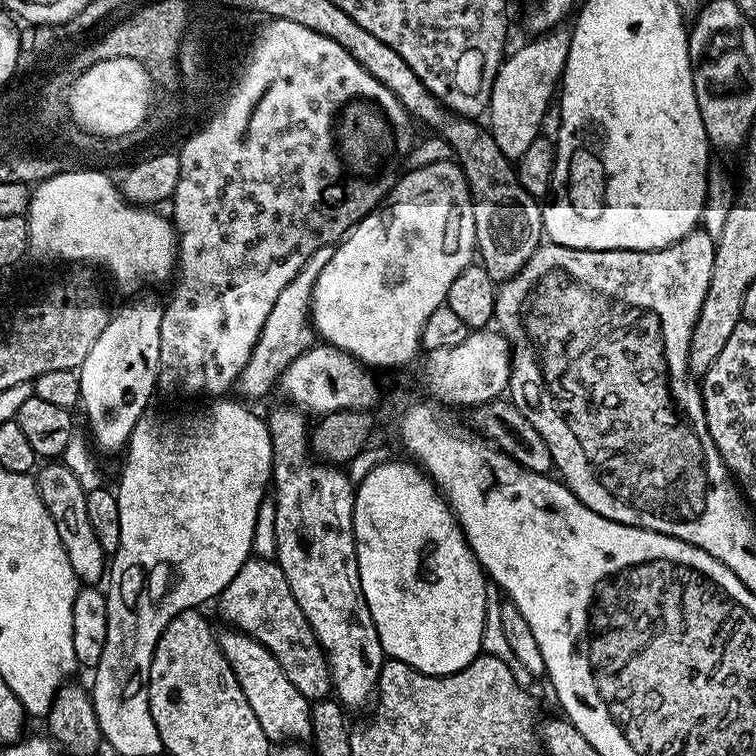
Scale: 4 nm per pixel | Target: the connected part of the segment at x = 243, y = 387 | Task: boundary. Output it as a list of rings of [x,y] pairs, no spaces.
[[[331,247],[314,250],[306,258],[306,262],[290,278],[290,286],[278,294],[274,301],[274,310],[266,318],[266,326],[262,326],[262,334],[258,334],[258,342],[250,354],[250,362],[242,370],[238,381],[238,392],[244,396],[264,396],[271,388],[277,385],[281,374],[301,354],[314,344],[314,329],[310,323],[310,305],[312,303],[312,291],[314,282],[318,282],[318,274],[330,262],[333,249]]]

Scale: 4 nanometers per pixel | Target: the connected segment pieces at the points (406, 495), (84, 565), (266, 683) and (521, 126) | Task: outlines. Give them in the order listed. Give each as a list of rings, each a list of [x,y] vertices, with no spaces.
[[[389,458],[355,485],[358,578],[385,657],[406,662],[406,666],[427,676],[449,676],[481,655],[490,584],[439,488],[415,463],[404,460]]]
[[[54,460],[45,464],[48,465],[44,467],[41,465],[34,479],[43,505],[46,506],[46,510],[50,510],[50,516],[54,519],[58,536],[70,558],[70,566],[81,585],[99,585],[106,576],[106,554],[98,538],[95,537],[94,530],[91,529],[90,518],[87,517],[87,492],[63,462]]]
[[[231,626],[225,629],[218,636],[220,649],[234,670],[234,678],[238,678],[238,686],[242,686],[242,694],[246,694],[246,702],[250,702],[250,710],[254,710],[254,718],[258,718],[258,726],[262,726],[262,734],[270,742],[300,742],[311,737],[312,704],[286,678],[286,670],[282,670],[278,658],[262,642],[250,638],[250,634],[237,632]]]
[[[567,27],[549,28],[547,32],[532,38],[529,44],[516,48],[505,55],[498,74],[492,83],[492,93],[488,99],[486,127],[492,133],[498,150],[506,154],[510,161],[518,161],[522,154],[542,135],[544,115],[548,107],[553,107],[558,85],[564,78],[566,58],[570,54],[572,33]]]

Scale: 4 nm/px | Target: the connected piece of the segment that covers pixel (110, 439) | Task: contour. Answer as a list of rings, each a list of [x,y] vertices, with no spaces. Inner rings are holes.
[[[136,300],[111,313],[106,330],[79,366],[80,404],[97,449],[119,453],[127,445],[138,418],[149,411],[152,391],[160,378],[160,335],[163,307],[152,300]]]

